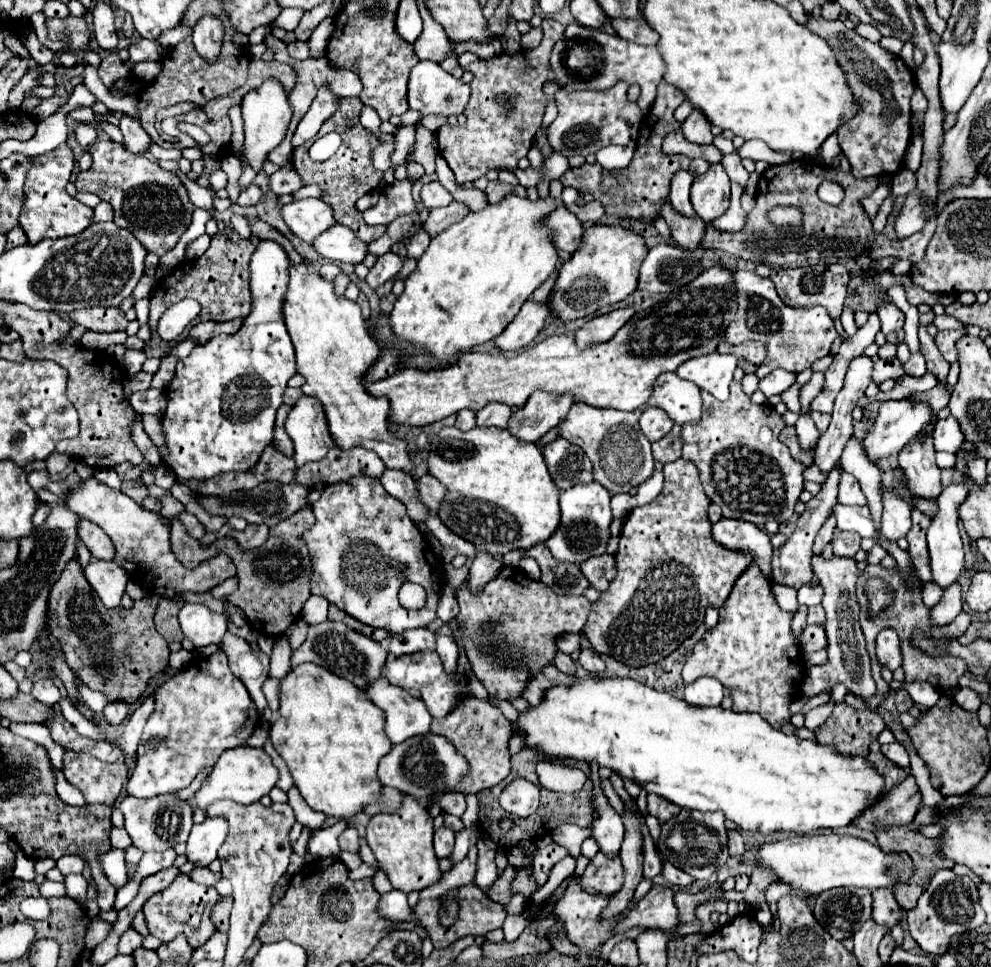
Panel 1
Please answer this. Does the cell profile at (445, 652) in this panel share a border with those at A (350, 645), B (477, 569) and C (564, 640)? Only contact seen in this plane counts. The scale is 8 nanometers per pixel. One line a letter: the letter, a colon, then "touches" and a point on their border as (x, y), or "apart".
A: apart
B: apart
C: apart

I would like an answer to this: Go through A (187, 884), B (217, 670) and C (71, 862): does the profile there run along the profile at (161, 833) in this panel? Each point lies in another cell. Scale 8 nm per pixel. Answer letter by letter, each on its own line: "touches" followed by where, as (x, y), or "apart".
A: apart
B: touches (149, 797)
C: apart

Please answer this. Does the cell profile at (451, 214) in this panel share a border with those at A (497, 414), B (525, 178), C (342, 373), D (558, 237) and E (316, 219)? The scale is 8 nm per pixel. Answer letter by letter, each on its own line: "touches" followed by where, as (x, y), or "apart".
A: apart
B: apart
C: apart
D: apart
E: apart

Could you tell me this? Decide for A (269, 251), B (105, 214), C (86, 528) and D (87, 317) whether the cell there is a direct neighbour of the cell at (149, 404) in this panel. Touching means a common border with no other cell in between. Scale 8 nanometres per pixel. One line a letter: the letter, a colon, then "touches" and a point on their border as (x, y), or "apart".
A: touches (166, 403)
B: apart
C: apart
D: apart

